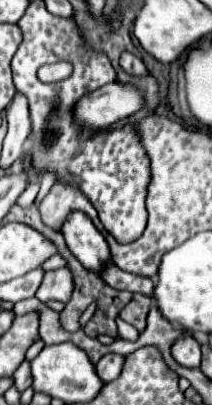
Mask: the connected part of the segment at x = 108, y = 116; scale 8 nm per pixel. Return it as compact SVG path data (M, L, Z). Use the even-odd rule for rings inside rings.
M105 84L75 102L75 124L81 128L107 128L143 108L143 96L129 84Z

